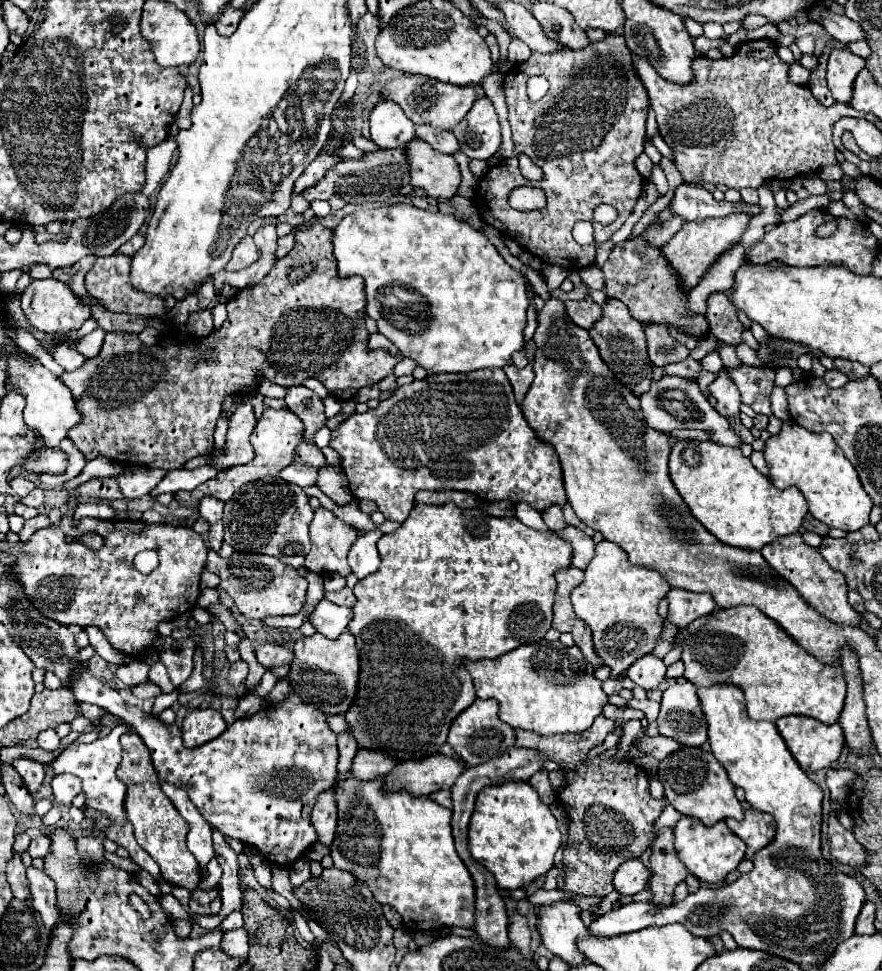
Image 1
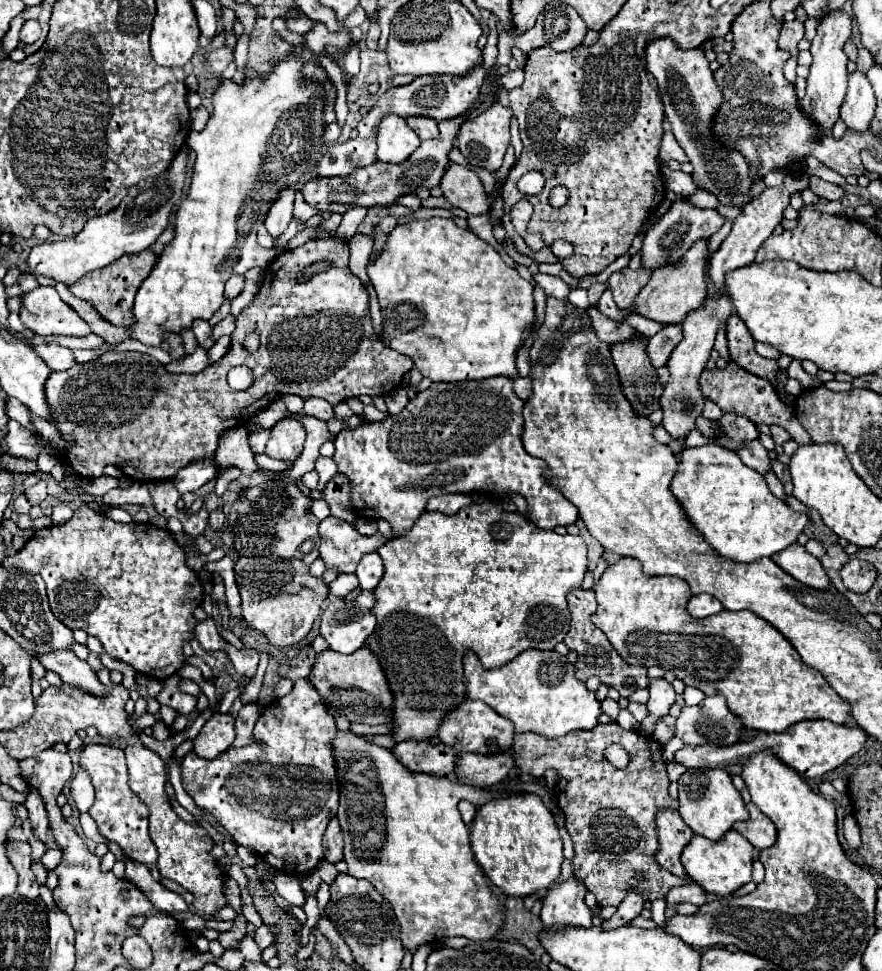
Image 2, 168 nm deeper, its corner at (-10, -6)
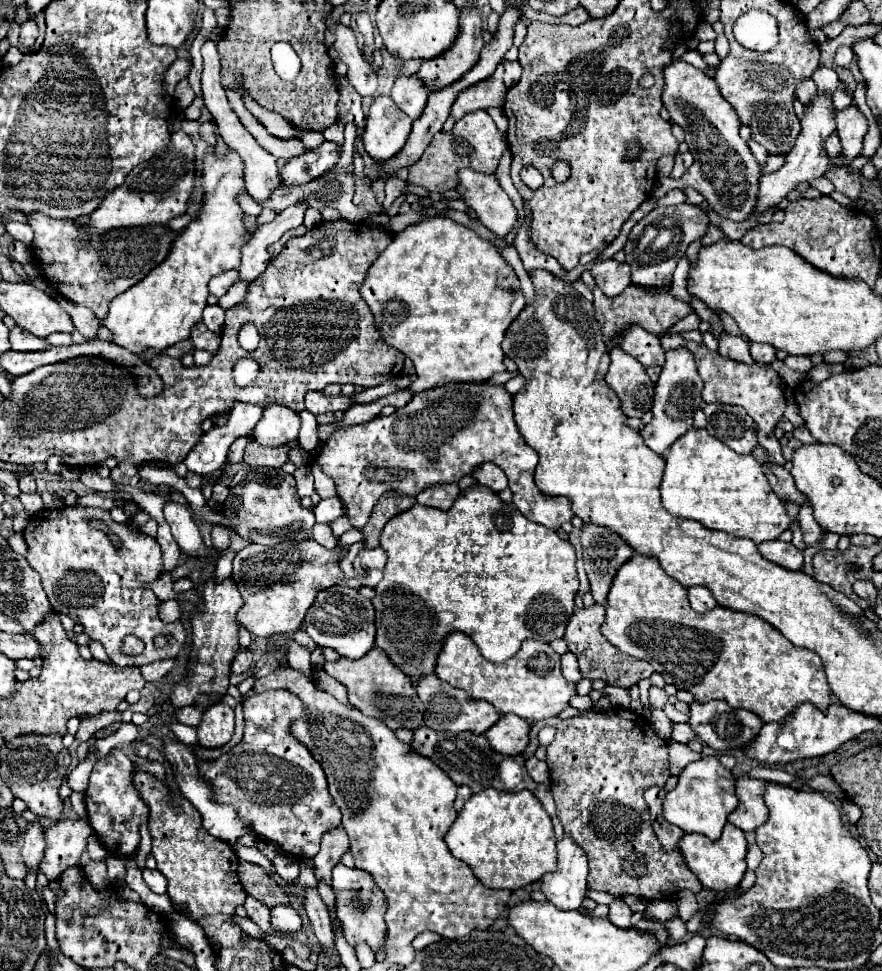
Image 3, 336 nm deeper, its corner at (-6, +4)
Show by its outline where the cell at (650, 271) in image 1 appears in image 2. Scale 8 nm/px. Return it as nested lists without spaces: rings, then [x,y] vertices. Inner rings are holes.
[[[622,268],[618,272],[614,272],[610,278],[608,278],[608,288],[612,290],[614,294],[614,300],[620,308],[632,308],[632,302],[634,298],[638,296],[640,288],[646,286],[650,278],[650,272],[648,270],[630,270],[630,268]]]

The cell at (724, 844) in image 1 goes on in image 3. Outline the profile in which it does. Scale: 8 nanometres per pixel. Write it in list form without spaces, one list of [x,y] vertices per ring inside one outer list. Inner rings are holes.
[[[726,824],[720,840],[710,840],[702,834],[684,834],[684,838],[678,844],[680,854],[684,856],[684,862],[688,868],[696,874],[696,878],[702,882],[702,886],[718,890],[718,892],[732,892],[738,888],[744,872],[746,872],[746,838],[740,828],[734,824]]]

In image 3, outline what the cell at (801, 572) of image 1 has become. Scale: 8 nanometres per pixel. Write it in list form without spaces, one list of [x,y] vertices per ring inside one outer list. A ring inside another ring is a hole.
[[[770,540],[758,546],[762,556],[778,566],[784,566],[788,570],[802,570],[804,568],[804,556],[802,550],[798,550],[792,542],[782,540]]]

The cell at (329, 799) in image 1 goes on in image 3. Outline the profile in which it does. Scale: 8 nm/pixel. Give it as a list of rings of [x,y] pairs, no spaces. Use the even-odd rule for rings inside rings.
[[[334,828],[334,830],[326,832],[326,836],[322,836],[322,848],[316,854],[316,858],[312,860],[316,878],[330,884],[332,868],[340,862],[340,856],[346,854],[348,848],[350,848],[348,836],[342,828]]]

